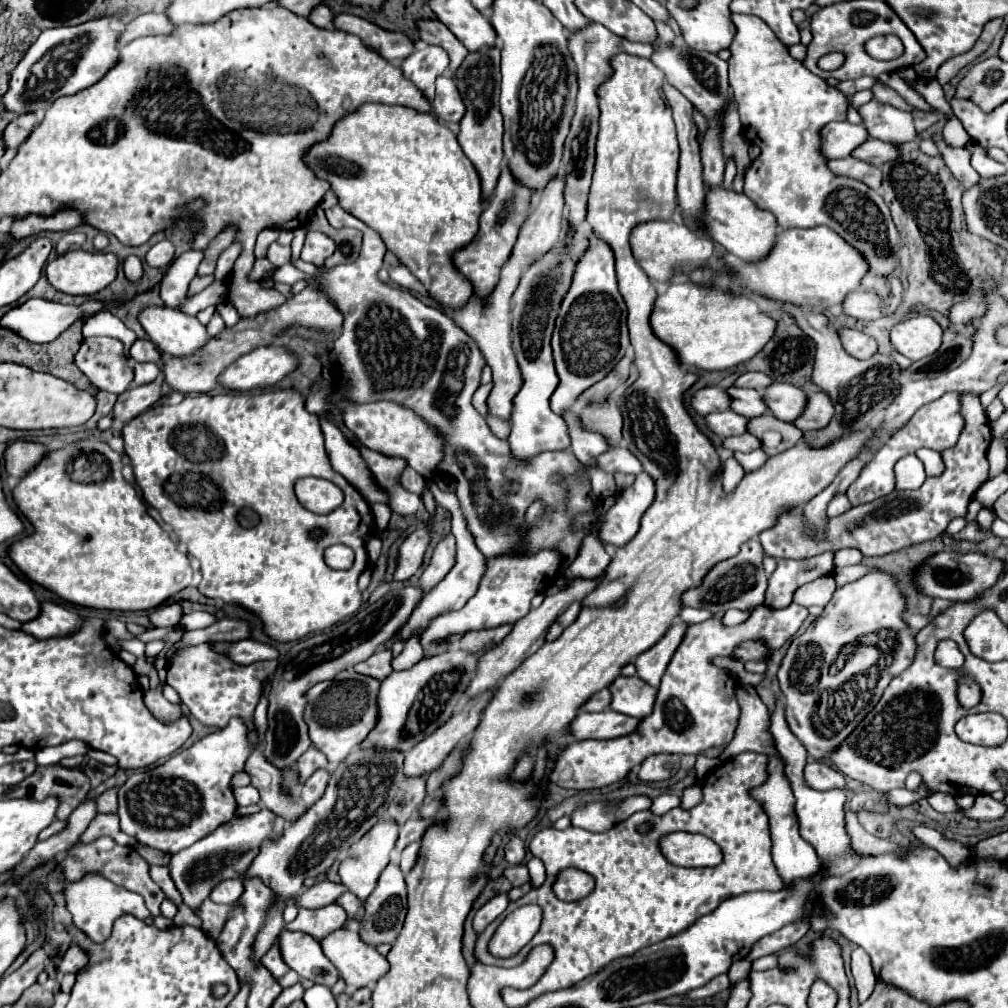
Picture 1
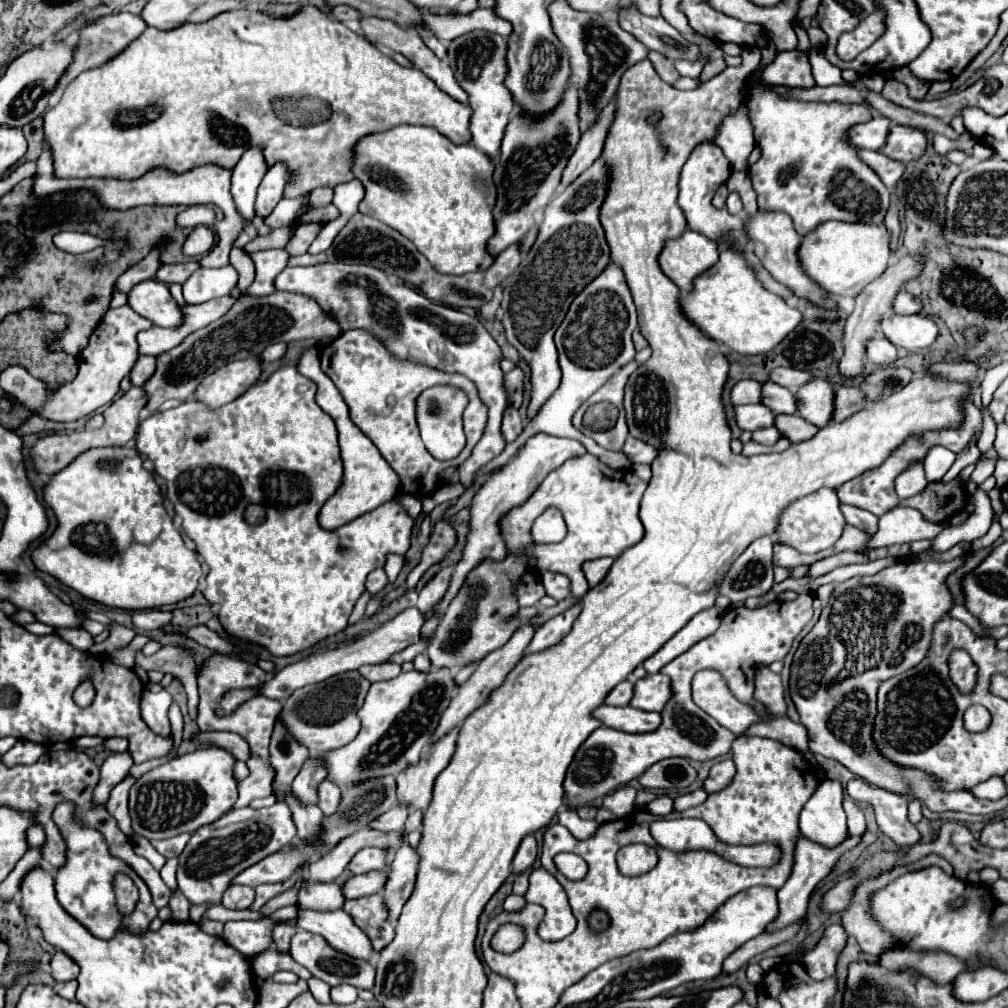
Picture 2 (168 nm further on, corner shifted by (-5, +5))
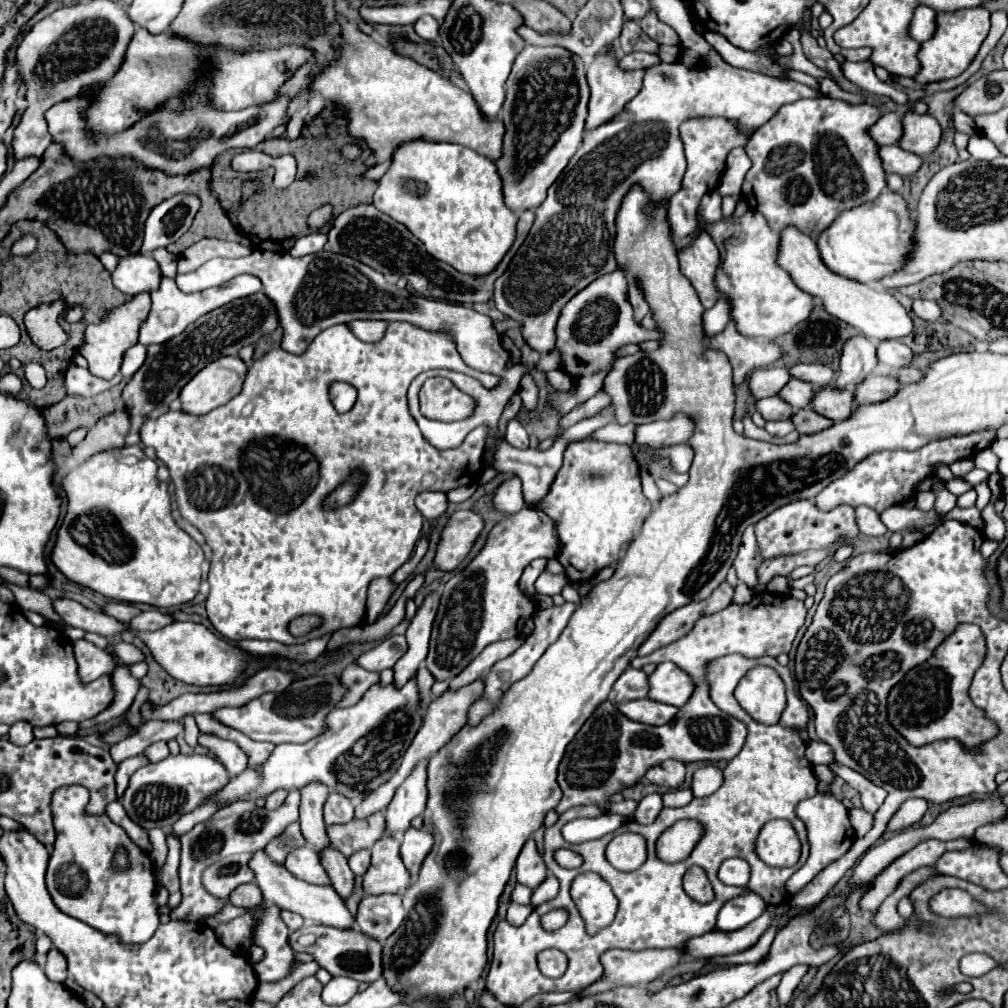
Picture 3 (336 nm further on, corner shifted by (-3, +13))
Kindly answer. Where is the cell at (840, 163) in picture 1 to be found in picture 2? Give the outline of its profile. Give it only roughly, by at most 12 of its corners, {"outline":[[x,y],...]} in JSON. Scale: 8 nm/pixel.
{"outline":[[861,150],[859,156],[887,188],[899,182],[903,162],[883,152]]}

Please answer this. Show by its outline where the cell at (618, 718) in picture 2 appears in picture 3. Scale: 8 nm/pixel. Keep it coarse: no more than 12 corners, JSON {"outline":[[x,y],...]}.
{"outline":[[631,700],[615,706],[629,720],[667,724],[675,706],[649,700]]}

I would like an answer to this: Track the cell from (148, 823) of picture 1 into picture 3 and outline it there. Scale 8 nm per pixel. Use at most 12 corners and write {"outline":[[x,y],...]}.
{"outline":[[205,754],[131,776],[121,804],[141,828],[169,828],[231,776]]}

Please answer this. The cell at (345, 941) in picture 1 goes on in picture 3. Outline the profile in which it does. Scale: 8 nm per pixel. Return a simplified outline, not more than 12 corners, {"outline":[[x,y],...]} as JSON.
{"outline":[[265,852],[249,862],[267,904],[307,924],[353,928],[331,886],[293,878]]}

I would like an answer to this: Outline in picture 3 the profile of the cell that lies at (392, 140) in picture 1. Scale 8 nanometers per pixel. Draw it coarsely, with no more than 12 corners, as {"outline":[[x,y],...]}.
{"outline":[[399,144],[373,206],[433,258],[491,272],[515,240],[495,164]]}

